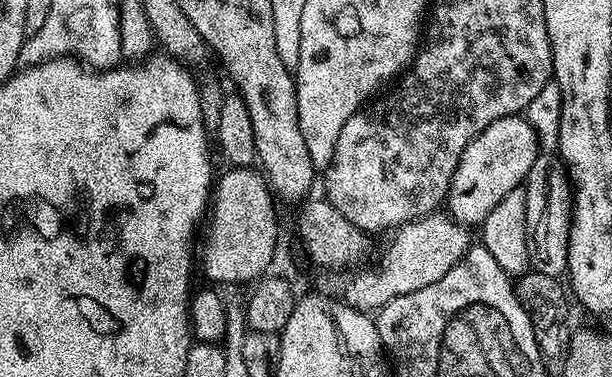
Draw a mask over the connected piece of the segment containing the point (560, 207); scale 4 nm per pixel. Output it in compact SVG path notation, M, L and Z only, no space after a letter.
M541 151L534 166L530 166L530 174L523 187L526 190L526 226L535 271L563 277L568 271L568 235L572 225L574 191L564 161L551 151Z

